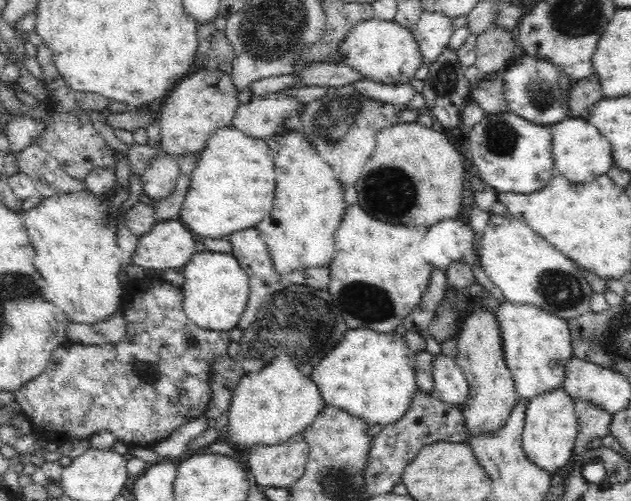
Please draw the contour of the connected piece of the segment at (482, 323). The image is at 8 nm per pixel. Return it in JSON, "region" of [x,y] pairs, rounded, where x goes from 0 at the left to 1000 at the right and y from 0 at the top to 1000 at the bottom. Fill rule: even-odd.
{"region":[[[772,617],[737,623],[729,637],[727,661],[721,675],[726,695],[723,723],[743,766],[743,796],[732,816],[732,826],[739,834],[745,868],[788,860],[810,824],[821,788],[799,715],[794,655],[786,625]]]}

